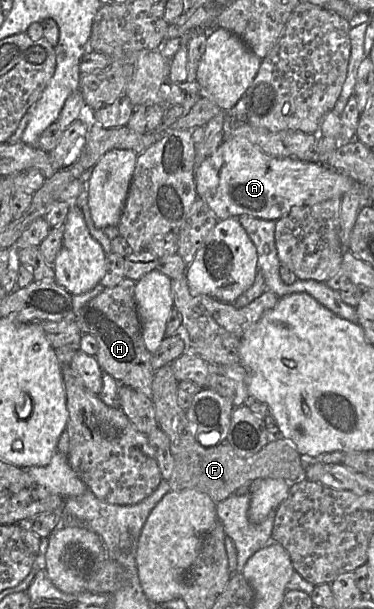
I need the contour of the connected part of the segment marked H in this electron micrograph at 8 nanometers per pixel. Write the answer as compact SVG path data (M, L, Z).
M124 278L118 285L105 288L89 300L76 316L76 322L83 334L92 335L98 343L95 356L103 372L109 374L120 385L152 397L152 380L154 372L151 367L152 354L146 349L140 318L135 302L135 285L137 281Z

